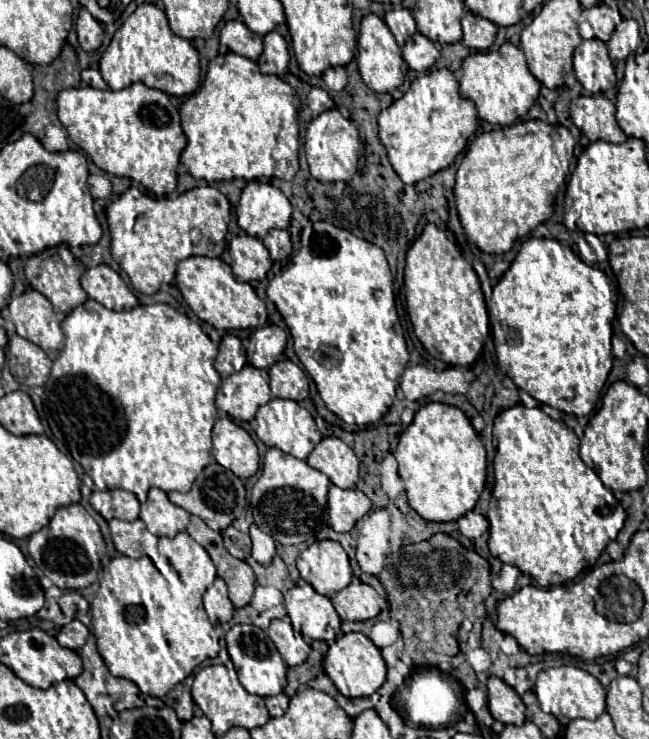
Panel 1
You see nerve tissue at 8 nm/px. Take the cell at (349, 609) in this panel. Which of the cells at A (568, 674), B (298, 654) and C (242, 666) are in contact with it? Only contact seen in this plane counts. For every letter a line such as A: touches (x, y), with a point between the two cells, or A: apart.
A: apart
B: apart
C: apart

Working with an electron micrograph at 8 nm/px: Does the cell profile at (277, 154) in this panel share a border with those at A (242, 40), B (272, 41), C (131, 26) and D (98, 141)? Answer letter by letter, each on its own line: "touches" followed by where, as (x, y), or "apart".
A: touches (240, 54)
B: touches (264, 73)
C: touches (191, 93)
D: touches (183, 134)

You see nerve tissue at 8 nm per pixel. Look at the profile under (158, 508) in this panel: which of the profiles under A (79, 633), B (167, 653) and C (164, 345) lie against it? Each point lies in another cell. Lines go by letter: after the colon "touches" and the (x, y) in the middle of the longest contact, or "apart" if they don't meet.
A: apart
B: touches (172, 536)
C: touches (152, 488)

